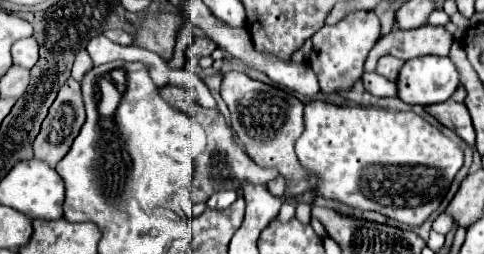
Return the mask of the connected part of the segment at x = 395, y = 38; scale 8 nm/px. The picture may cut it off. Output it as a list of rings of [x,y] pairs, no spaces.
[[[422,25],[412,31],[394,29],[388,35],[380,37],[370,49],[364,63],[364,72],[374,72],[378,60],[384,55],[392,55],[405,62],[420,55],[448,55],[450,45],[452,35],[444,27]]]

